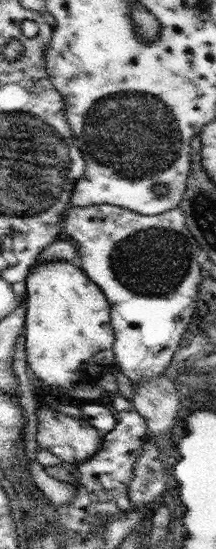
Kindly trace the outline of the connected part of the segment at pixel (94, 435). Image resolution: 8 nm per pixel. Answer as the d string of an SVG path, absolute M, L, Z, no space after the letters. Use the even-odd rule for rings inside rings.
M40 403L36 409L38 420L38 433L36 433L37 447L48 449L56 457L62 460L62 465L78 465L87 461L90 456L96 454L100 448L104 448L104 437L86 420L64 415L62 411L56 411Z

